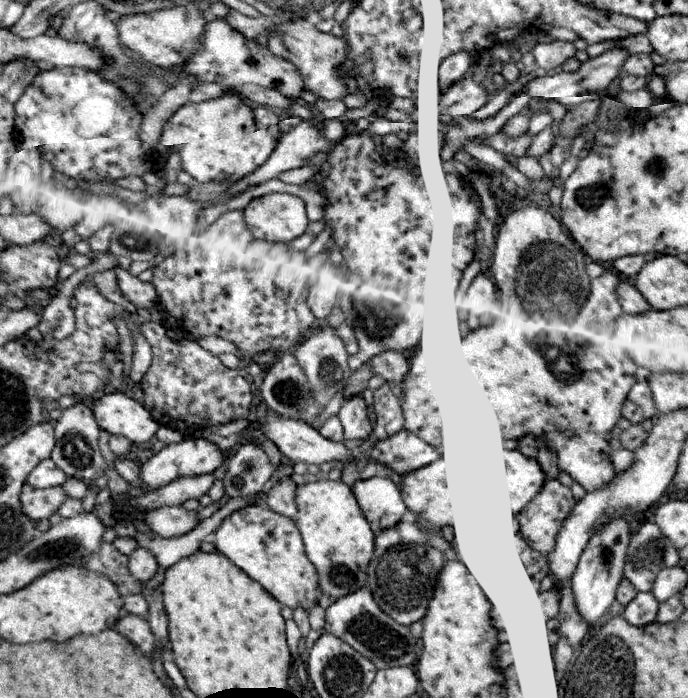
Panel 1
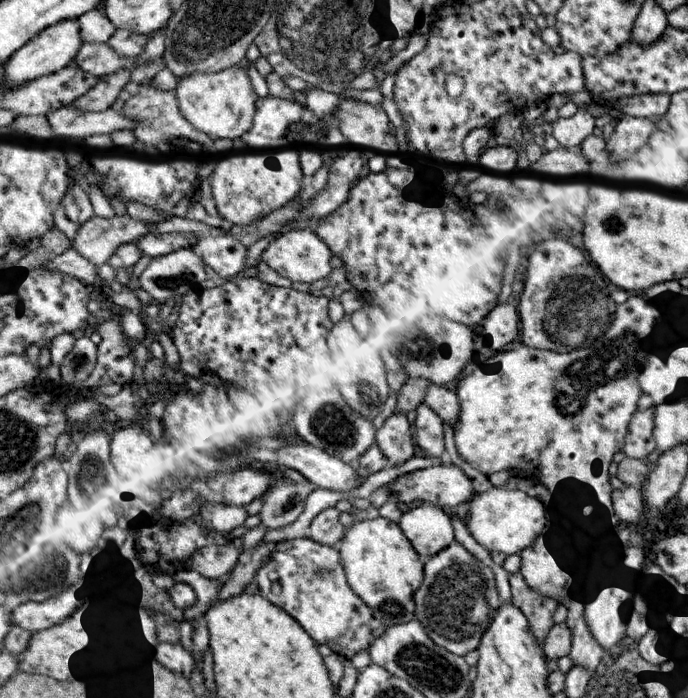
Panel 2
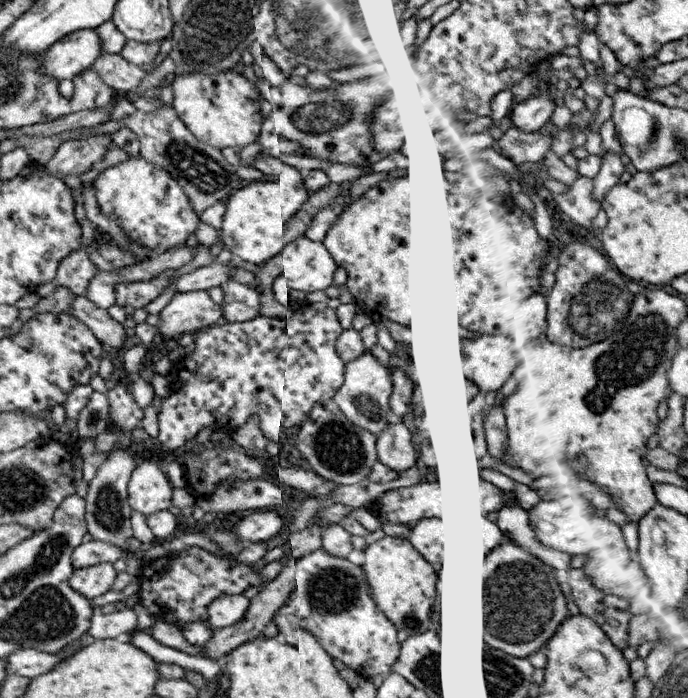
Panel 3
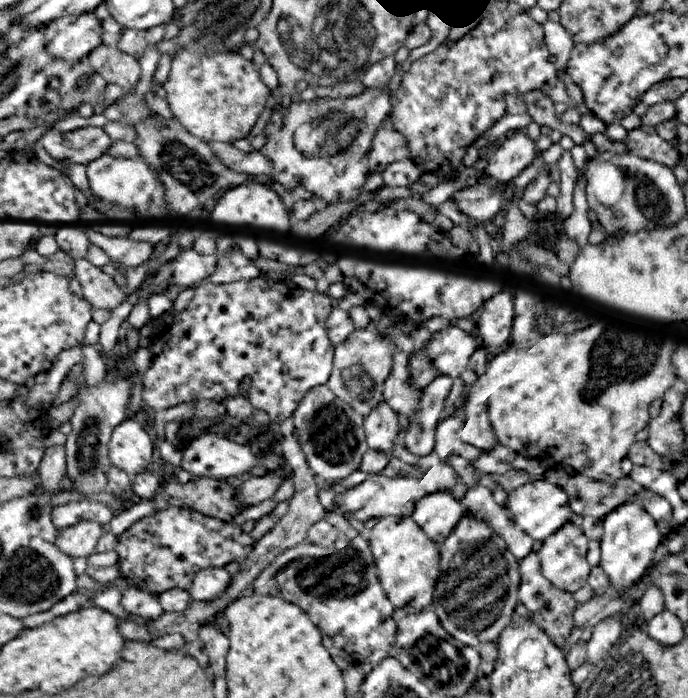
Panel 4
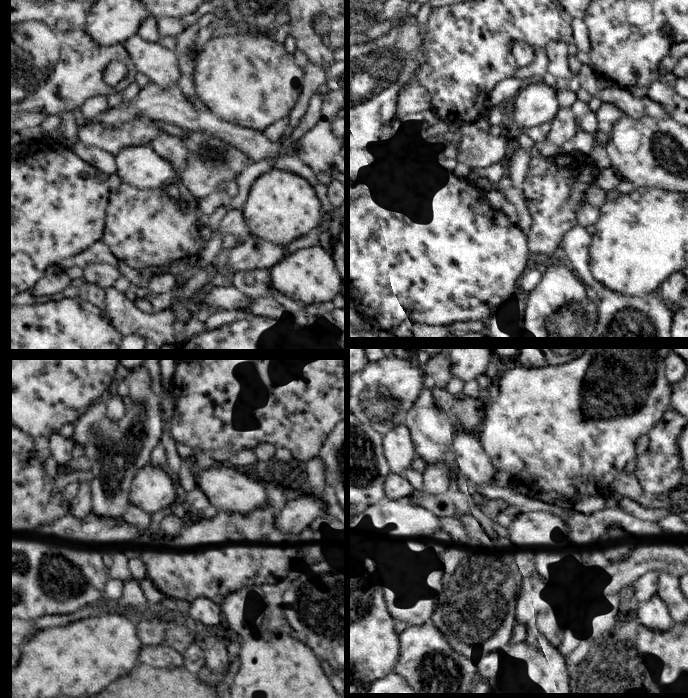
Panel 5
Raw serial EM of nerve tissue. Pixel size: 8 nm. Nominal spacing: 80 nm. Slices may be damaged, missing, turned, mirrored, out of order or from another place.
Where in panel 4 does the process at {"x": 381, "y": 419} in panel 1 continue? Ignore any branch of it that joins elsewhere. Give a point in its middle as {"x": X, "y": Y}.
{"x": 419, "y": 437}

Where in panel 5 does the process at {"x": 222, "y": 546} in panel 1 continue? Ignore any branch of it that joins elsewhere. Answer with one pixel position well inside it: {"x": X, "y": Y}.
{"x": 339, "y": 608}

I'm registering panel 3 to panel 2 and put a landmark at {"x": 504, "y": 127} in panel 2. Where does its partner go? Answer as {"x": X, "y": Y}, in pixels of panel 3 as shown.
{"x": 526, "y": 85}

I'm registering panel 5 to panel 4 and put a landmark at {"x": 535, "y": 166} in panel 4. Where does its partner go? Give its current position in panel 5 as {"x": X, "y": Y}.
{"x": 551, "y": 119}

